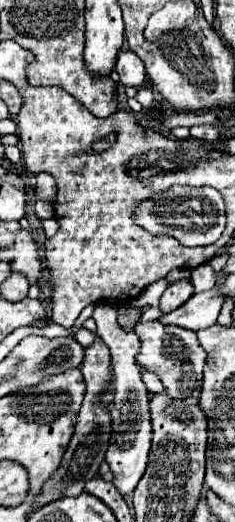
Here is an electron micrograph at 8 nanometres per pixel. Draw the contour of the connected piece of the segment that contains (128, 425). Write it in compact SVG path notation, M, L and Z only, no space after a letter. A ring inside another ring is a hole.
M97 305L93 311L93 319L97 323L97 335L103 337L105 345L111 349L111 363L115 373L115 399L111 405L113 433L111 445L105 453L105 461L113 473L113 485L121 495L129 495L147 467L147 455L151 447L151 417L149 417L149 391L141 381L139 365L135 365L135 353L139 351L139 339L135 333L123 333L119 325L115 325L115 307Z

